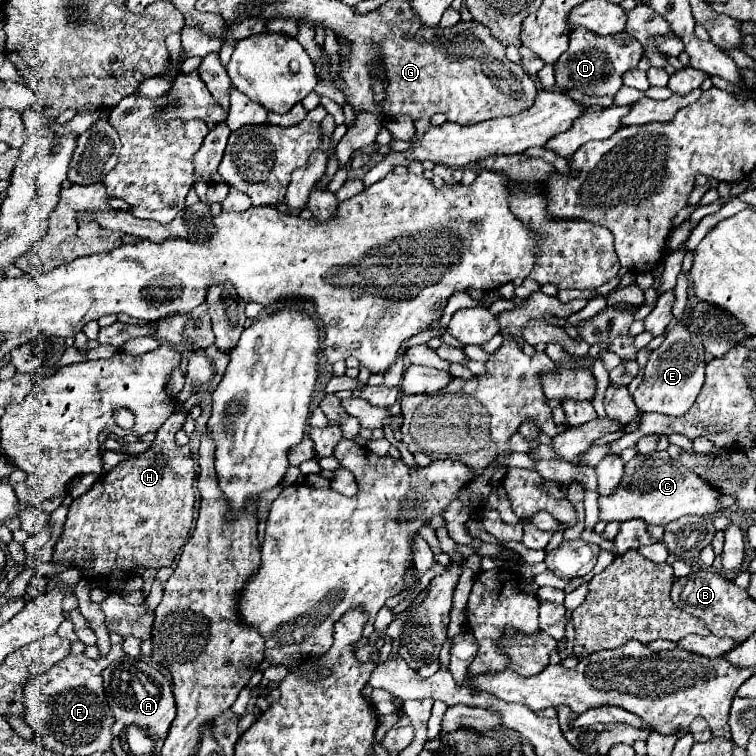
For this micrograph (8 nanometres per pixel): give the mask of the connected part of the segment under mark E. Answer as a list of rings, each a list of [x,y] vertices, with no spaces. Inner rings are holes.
[[[681,272],[677,286],[673,290],[673,294],[675,294],[673,316],[677,318],[677,324],[667,334],[663,344],[655,352],[649,354],[645,374],[643,374],[643,382],[633,392],[633,400],[641,412],[659,412],[659,414],[667,414],[667,416],[683,416],[695,404],[695,400],[699,396],[699,386],[703,386],[703,382],[705,382],[703,344],[679,320],[679,318],[683,318],[683,310],[687,306],[687,290],[689,290],[689,280]]]

